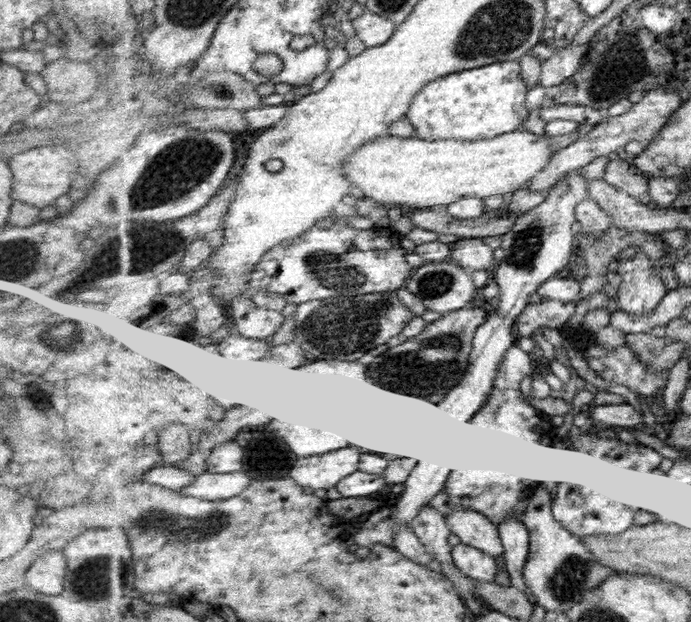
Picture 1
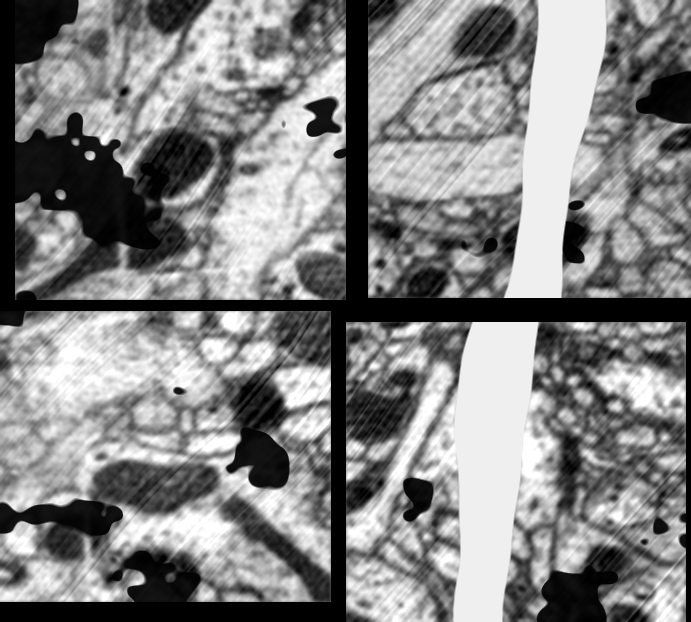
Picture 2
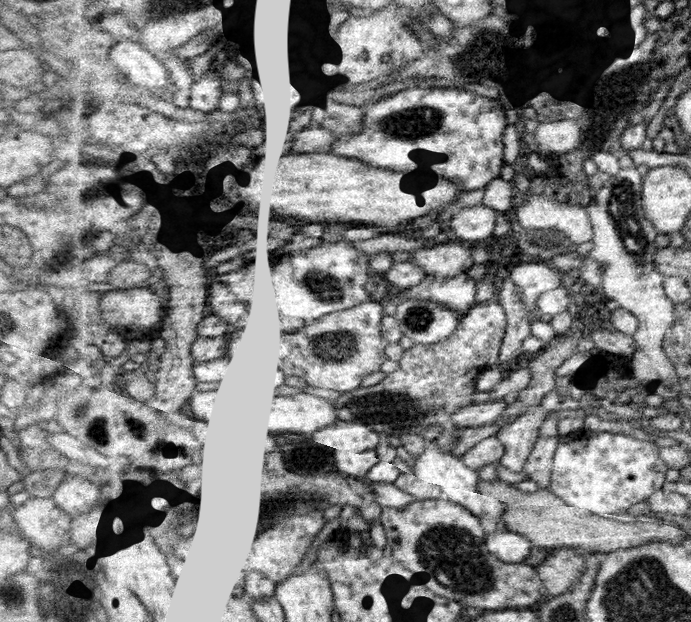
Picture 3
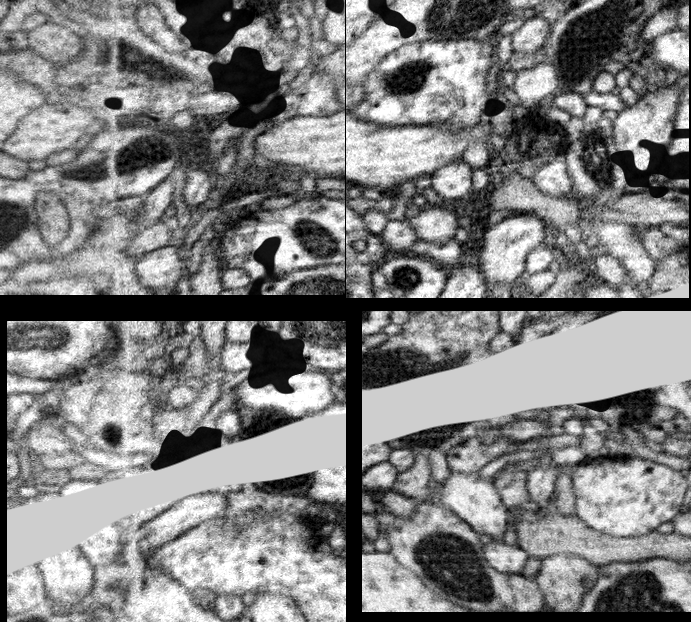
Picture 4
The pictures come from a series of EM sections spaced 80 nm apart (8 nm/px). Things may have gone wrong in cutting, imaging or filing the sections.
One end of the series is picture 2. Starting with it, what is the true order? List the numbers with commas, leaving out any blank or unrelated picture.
2, 1, 4, 3

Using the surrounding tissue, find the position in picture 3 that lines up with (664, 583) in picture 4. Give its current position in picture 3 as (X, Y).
(673, 570)

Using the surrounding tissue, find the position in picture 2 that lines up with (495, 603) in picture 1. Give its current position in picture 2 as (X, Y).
(516, 604)

